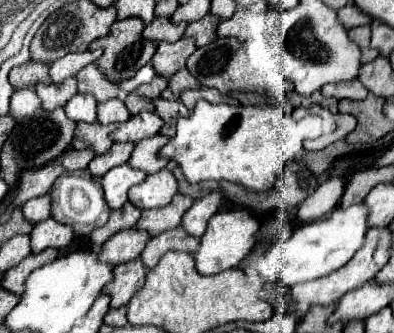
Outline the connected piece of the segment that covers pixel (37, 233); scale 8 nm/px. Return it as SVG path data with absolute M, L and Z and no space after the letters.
M49 217L37 223L29 233L29 237L31 237L31 251L41 253L47 247L53 247L53 249L67 247L75 235L73 235L73 229L69 229L69 225L61 225Z

